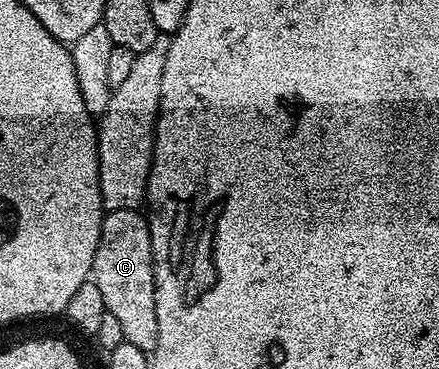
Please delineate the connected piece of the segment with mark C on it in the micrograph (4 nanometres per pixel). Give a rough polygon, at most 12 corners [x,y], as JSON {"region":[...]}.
{"region":[[104,214],[91,279],[123,341],[157,349],[146,214]]}

